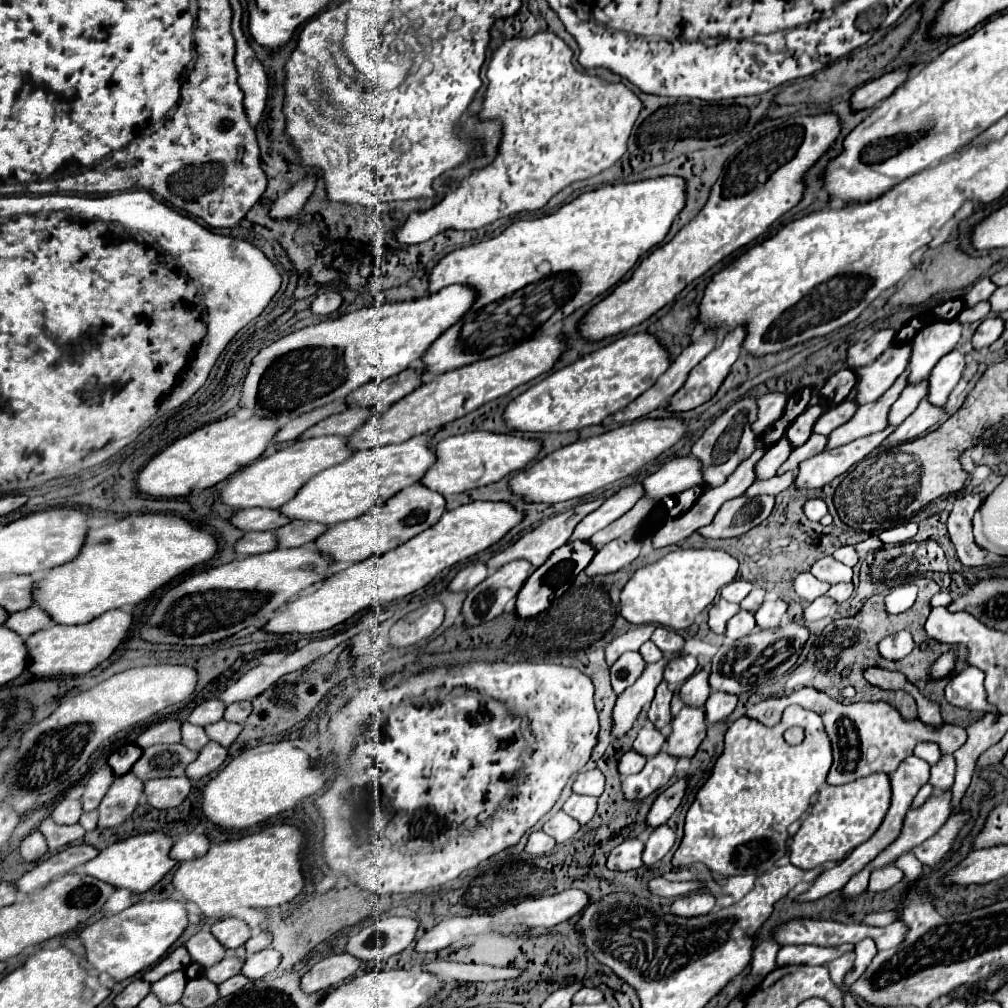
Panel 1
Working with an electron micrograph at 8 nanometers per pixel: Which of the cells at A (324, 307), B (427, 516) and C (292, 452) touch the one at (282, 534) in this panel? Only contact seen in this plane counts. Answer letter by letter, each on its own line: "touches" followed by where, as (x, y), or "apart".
A: apart
B: touches (320, 535)
C: apart

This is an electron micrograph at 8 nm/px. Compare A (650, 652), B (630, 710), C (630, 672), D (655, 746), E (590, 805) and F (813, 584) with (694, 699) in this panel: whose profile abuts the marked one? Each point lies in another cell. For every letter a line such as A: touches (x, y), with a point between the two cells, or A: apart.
A: apart
B: apart
C: apart
D: apart
E: apart
F: apart

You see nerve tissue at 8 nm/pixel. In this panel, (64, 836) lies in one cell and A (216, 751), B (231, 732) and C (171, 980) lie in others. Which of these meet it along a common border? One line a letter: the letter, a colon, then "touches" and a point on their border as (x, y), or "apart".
A: apart
B: apart
C: apart

